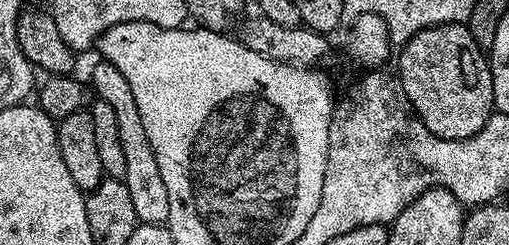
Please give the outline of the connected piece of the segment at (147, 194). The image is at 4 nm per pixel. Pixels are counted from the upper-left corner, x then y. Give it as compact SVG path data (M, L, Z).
M105 59L99 60L99 65L94 69L94 85L92 81L92 89L94 89L98 94L96 94L97 100L103 101L104 103L109 103L112 107L112 111L116 111L116 123L120 123L120 143L124 146L124 160L126 161L126 169L124 170L125 173L125 182L126 186L128 187L128 195L132 195L132 207L136 211L136 215L138 216L139 222L141 224L154 224L154 225L163 225L165 226L168 222L168 186L164 184L164 179L160 176L160 167L156 164L156 151L152 151L152 143L148 143L148 135L144 131L144 123L140 119L140 110L136 107L136 98L132 95L132 87L128 83L128 79L124 77L113 65L112 62L107 61Z

